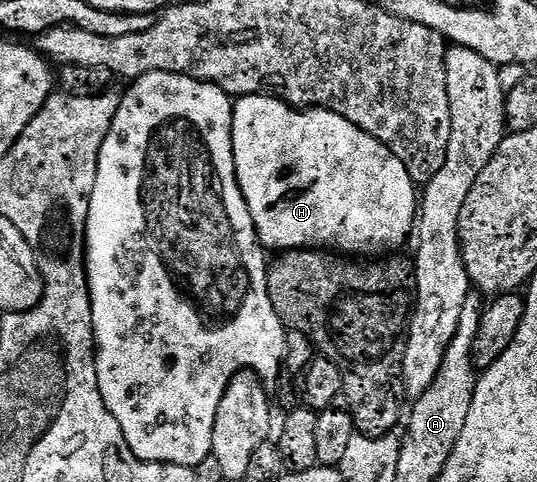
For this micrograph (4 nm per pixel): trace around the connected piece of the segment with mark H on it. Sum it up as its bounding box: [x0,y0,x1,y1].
[233,95,417,257]

